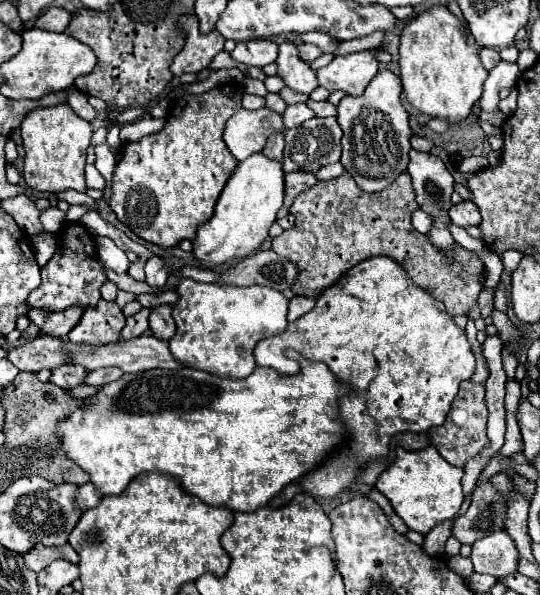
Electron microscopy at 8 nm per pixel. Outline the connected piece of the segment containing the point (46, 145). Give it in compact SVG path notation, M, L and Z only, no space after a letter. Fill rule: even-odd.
M66 103L34 109L22 121L22 145L24 145L24 179L36 191L62 193L66 189L84 191L84 167L86 167L86 149L90 145L94 129L88 121L80 119Z

